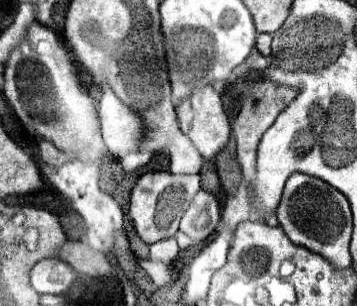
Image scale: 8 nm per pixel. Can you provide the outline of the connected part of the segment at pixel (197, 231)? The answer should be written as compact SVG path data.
M200 188L198 194L194 196L194 200L190 202L190 208L182 216L180 232L202 242L216 230L218 224L220 224L218 198L212 192L206 192Z

